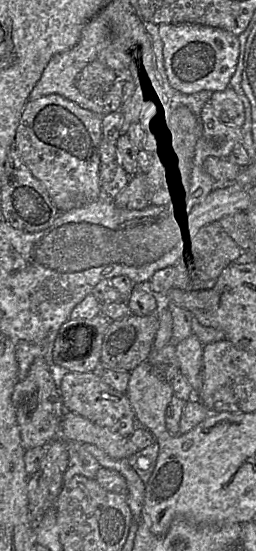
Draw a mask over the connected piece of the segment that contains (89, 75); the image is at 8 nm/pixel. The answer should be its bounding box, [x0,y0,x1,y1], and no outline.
[74,60,117,98]

